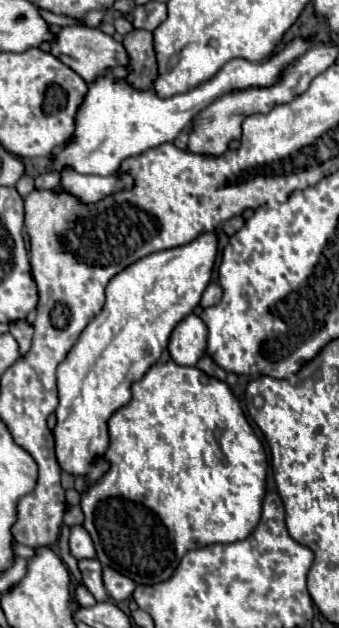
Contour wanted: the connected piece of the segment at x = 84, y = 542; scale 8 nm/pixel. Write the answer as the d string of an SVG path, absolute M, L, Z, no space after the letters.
M82 525L70 527L70 551L76 559L94 557L94 545L92 545L86 529L82 529Z

